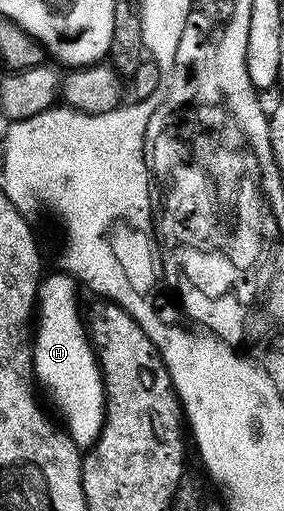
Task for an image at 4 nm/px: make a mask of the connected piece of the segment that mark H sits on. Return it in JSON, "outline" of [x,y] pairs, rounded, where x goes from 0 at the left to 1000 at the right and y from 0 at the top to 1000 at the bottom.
{"outline":[[[176,540],[137,554],[127,581],[127,648],[113,658],[120,732],[137,753],[176,759],[176,775],[218,812],[229,843],[278,879],[313,881],[345,861],[373,828],[373,757],[359,753],[359,722],[345,716],[338,683],[317,669],[296,618],[275,613],[275,564],[246,540]]]}

